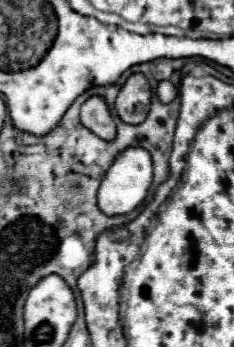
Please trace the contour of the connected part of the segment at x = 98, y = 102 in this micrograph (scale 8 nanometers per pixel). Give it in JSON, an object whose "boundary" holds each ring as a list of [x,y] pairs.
{"boundary":[[[96,95],[90,97],[80,109],[80,119],[84,127],[88,127],[92,133],[96,133],[102,139],[112,141],[116,137],[116,125],[110,117],[104,97],[96,97]]]}

